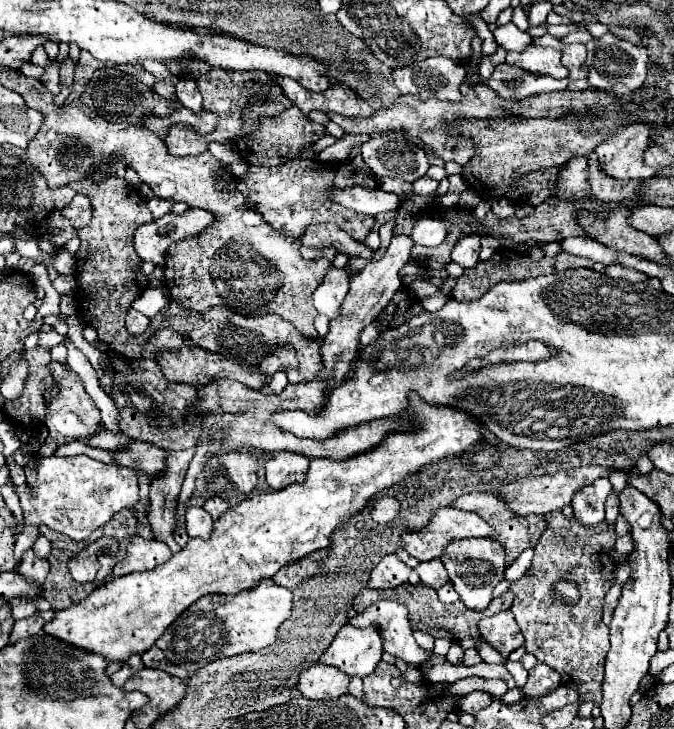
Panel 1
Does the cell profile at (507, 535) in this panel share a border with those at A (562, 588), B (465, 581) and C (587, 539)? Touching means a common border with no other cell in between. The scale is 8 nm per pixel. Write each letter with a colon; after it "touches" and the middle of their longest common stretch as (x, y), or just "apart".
A: apart
B: touches (502, 547)
C: touches (544, 530)

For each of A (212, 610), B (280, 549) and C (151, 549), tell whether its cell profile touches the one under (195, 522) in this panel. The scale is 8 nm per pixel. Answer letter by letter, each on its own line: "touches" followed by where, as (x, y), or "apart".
A: apart
B: touches (204, 538)
C: apart

